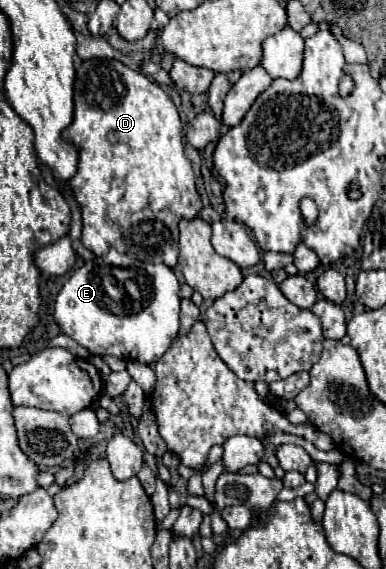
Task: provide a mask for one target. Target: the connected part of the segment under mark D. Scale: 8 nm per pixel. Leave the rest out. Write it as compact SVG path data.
M84 60L76 70L74 82L74 122L62 132L62 138L72 142L80 154L78 172L70 186L82 208L82 244L96 256L106 254L114 246L132 258L164 262L174 268L178 260L178 222L196 218L202 200L184 154L182 122L170 96L142 72L118 60Z

